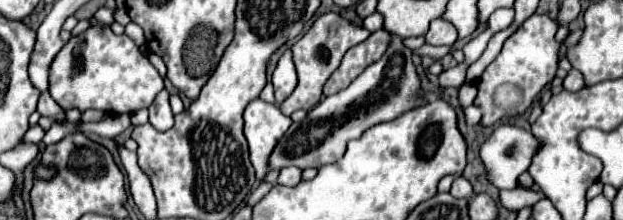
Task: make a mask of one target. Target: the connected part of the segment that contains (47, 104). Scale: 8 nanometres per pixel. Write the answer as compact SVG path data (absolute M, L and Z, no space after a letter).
M43 92L37 104L37 111L42 117L53 117L56 122L62 122L65 118L64 110L53 100L50 94Z

